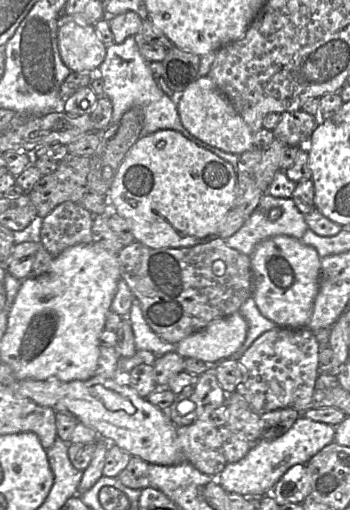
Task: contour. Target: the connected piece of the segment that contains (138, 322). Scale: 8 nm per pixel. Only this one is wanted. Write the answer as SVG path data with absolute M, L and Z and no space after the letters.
M135 296L128 316L132 325L137 350L150 351L156 356L176 351L178 344L164 341L149 327L143 316L139 301Z

